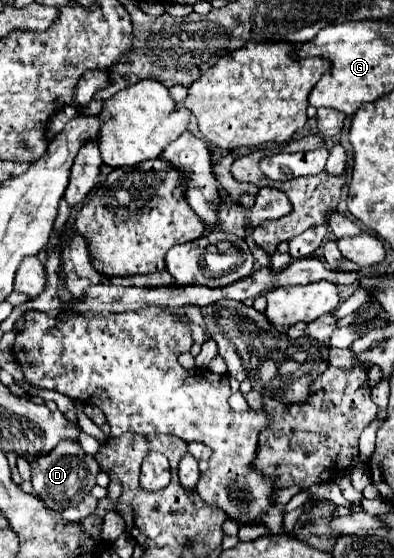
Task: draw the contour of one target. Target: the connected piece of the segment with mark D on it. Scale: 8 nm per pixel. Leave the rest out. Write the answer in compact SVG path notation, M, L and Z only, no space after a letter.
M64 441L52 453L32 461L32 487L34 487L34 493L50 509L62 511L66 507L78 505L80 499L84 499L90 493L90 489L94 487L94 479L96 479L98 471L100 471L100 467L98 467L98 461L94 457L84 455L84 451L78 443Z

